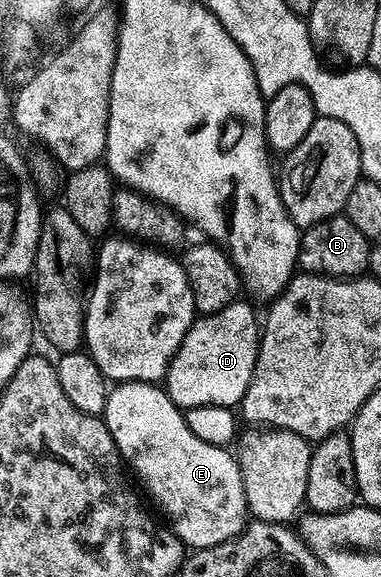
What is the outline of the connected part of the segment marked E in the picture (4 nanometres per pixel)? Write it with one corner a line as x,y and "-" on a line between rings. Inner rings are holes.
151,382
113,385
102,417
121,459
132,465
149,496
168,517
171,533
185,547
205,550
244,529
248,505
239,477
234,476
233,451
198,440
186,424
184,410
172,402
167,390

